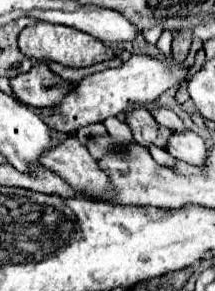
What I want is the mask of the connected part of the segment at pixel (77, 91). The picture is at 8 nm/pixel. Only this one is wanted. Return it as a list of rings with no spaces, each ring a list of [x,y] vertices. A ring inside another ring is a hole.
[[[133,54],[127,62],[123,62],[121,68],[115,70],[103,70],[97,74],[91,74],[75,84],[75,88],[61,100],[57,112],[53,108],[43,108],[41,118],[45,118],[45,124],[51,130],[71,134],[81,126],[103,122],[109,116],[117,116],[119,112],[127,110],[127,106],[133,104],[151,104],[155,102],[165,90],[169,90],[175,84],[181,84],[187,76],[187,70],[181,68],[175,60],[157,60],[151,56]]]

